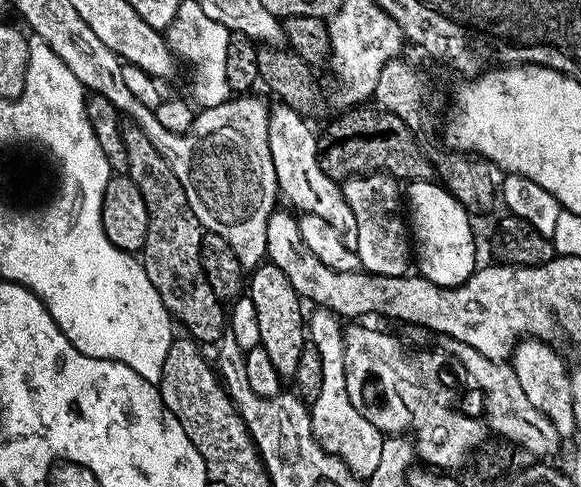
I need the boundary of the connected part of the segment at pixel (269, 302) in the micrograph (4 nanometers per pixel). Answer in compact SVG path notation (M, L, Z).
M261 263L251 270L246 285L247 296L252 298L254 311L258 311L259 346L266 349L270 360L282 379L295 378L298 371L298 355L306 344L306 313L300 310L302 298L290 287L290 279L271 263Z

